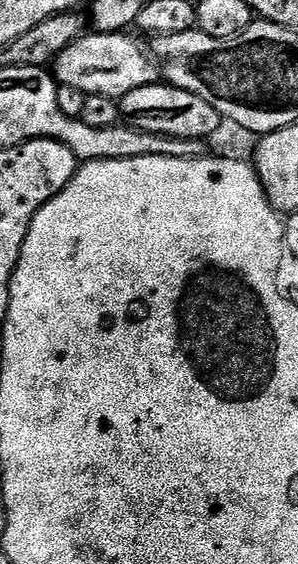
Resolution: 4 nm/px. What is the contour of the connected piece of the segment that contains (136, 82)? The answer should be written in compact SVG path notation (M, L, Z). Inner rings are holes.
M84 33L65 52L55 57L53 77L59 86L77 88L82 94L109 96L116 100L122 98L137 88L156 85L161 78L161 67L153 57L152 51L147 50L138 42L138 37L130 38L130 33L96 34Z

